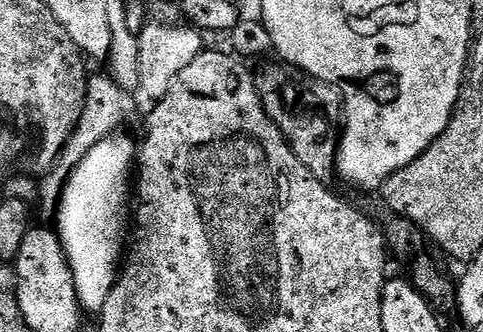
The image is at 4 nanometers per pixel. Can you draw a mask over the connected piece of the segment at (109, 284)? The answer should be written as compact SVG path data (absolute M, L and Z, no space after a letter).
M114 135L101 141L90 149L81 163L75 167L61 193L60 205L55 214L55 232L61 239L65 258L75 279L75 291L82 310L100 314L103 303L107 303L107 295L111 295L117 284L119 266L123 261L123 245L121 249L121 232L127 229L127 218L131 213L131 174L135 169L135 141L129 137Z

